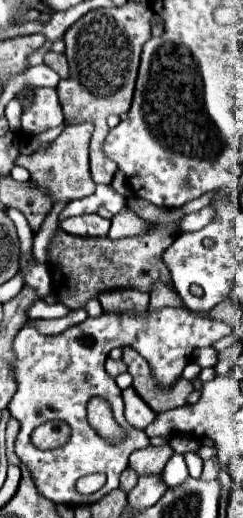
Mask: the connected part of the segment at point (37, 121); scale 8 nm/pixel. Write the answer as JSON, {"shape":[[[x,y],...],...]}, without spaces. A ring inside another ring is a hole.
{"shape":[[[38,88],[28,112],[22,114],[22,134],[32,136],[64,122],[64,115],[56,90]]]}

